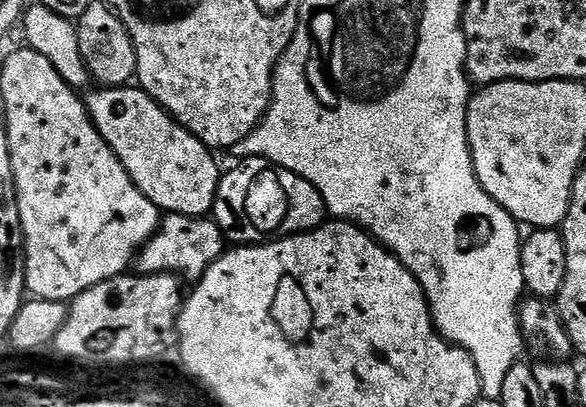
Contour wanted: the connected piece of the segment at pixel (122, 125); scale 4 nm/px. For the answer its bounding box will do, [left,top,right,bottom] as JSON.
[85,85,220,218]

